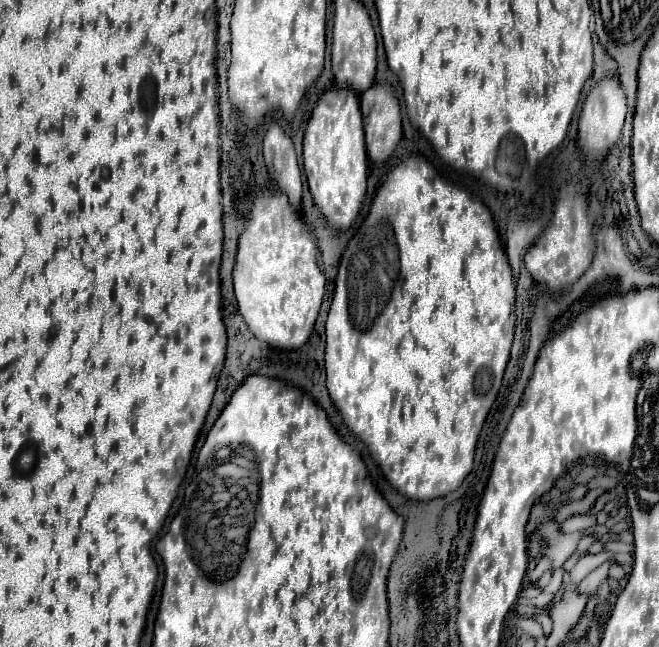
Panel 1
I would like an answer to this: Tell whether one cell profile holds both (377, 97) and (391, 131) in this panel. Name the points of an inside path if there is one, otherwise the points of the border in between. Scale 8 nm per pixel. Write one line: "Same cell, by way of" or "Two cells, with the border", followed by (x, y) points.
Same cell, by way of (391, 114)

